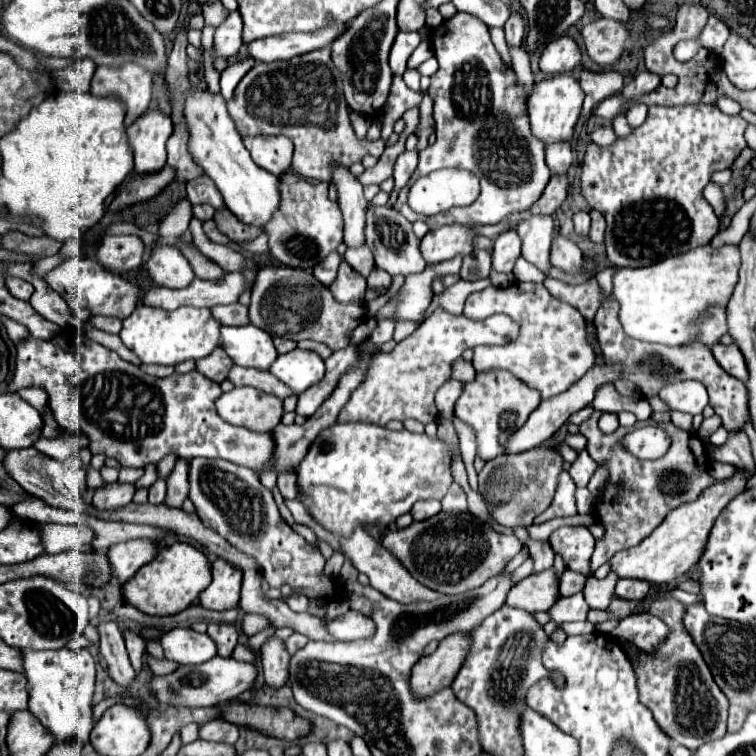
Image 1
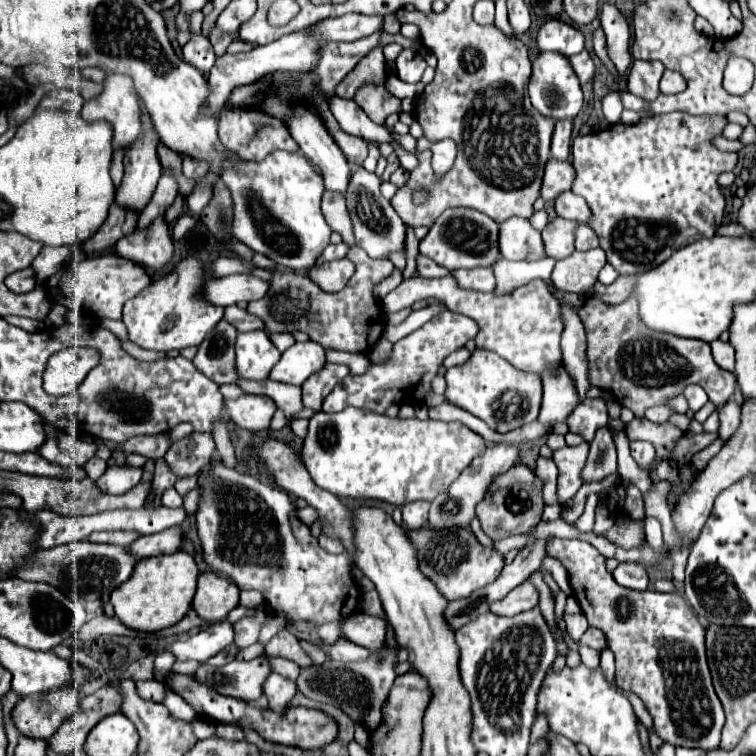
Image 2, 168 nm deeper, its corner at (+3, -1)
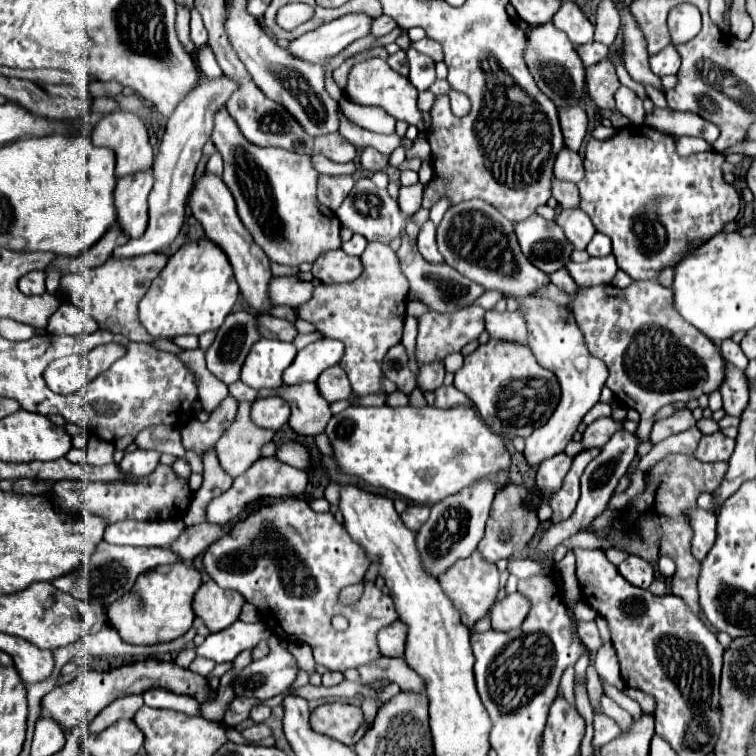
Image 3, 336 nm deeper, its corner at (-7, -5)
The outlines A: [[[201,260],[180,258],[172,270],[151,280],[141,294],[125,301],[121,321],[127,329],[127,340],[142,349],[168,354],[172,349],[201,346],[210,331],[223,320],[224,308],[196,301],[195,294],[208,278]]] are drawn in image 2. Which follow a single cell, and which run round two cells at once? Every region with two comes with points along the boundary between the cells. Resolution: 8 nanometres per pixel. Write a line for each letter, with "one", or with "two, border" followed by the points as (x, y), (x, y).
A: one

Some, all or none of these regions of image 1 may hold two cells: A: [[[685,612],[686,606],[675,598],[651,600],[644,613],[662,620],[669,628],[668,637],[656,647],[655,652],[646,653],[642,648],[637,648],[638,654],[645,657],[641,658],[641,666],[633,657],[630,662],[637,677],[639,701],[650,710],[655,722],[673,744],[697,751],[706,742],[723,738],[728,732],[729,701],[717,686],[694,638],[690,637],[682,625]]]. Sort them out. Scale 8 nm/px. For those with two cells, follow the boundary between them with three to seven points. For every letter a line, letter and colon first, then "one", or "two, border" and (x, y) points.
A: one

